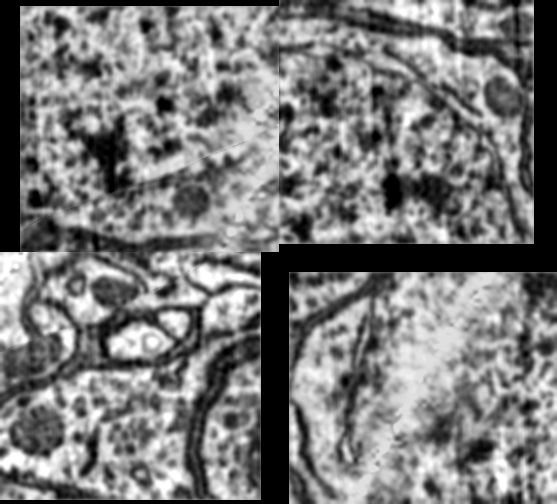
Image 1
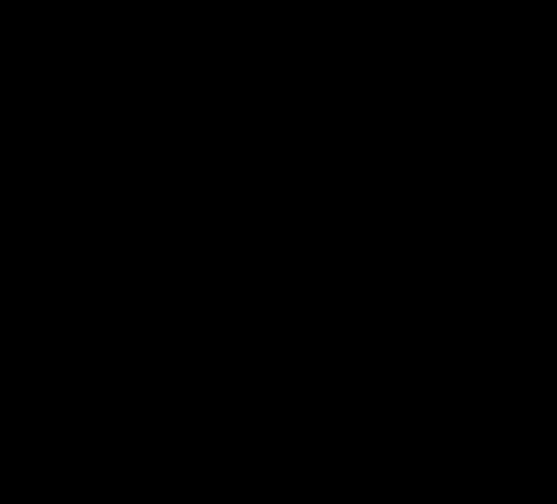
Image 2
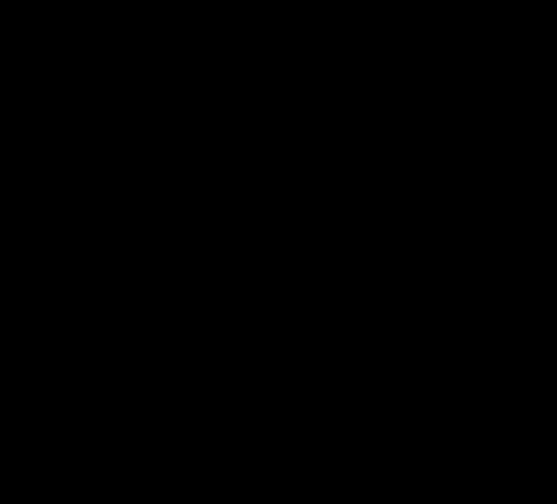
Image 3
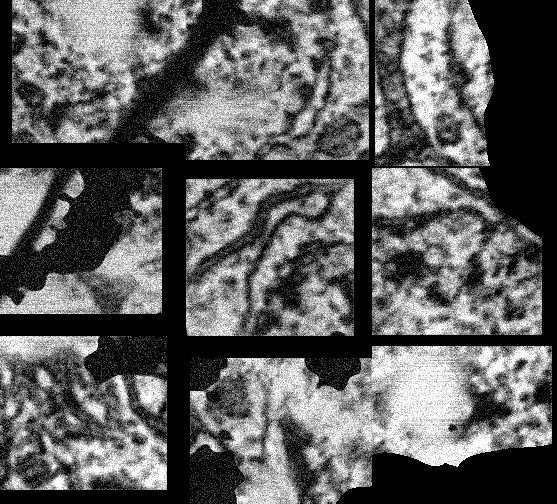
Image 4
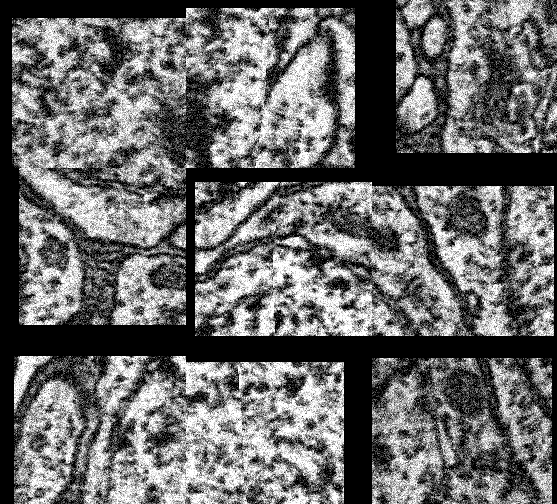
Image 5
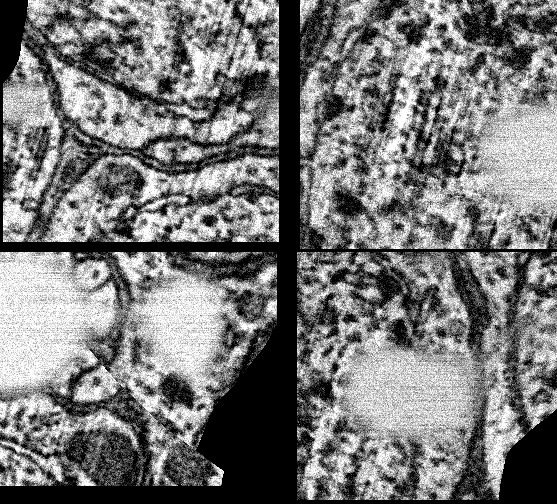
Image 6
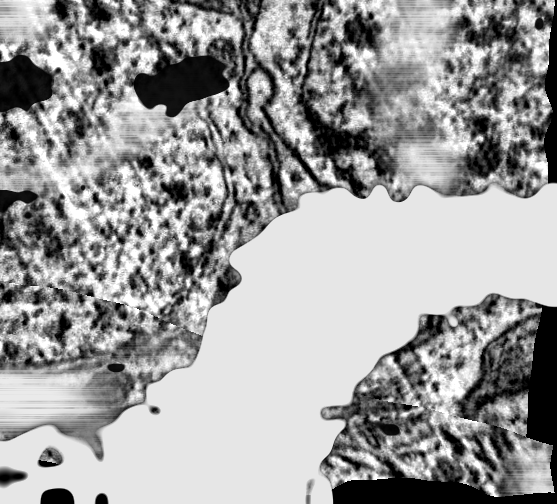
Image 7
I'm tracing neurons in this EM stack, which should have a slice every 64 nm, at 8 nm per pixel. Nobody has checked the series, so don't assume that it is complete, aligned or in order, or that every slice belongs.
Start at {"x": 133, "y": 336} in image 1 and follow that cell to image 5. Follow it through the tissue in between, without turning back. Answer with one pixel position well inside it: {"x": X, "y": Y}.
{"x": 435, "y": 35}

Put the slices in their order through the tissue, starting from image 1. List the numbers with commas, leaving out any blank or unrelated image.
1, 6, 4, 7, 5

